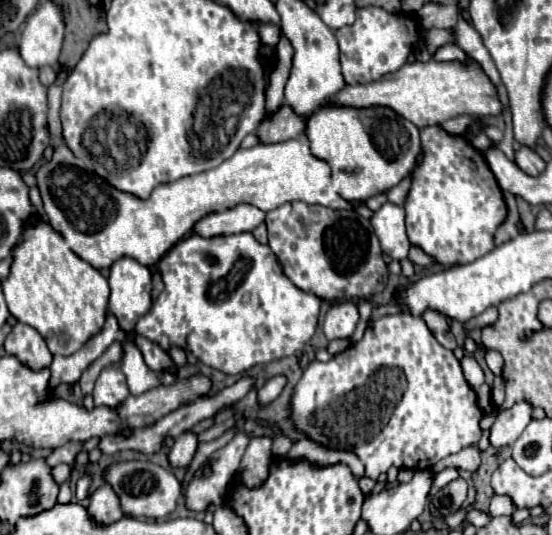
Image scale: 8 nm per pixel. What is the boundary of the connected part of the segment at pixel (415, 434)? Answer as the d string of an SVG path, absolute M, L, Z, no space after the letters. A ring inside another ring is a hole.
M396 313L396 315L384 315L376 321L372 321L366 331L364 337L356 343L350 345L346 351L334 355L330 361L322 363L322 361L314 361L308 365L308 369L304 371L302 379L298 381L296 389L294 389L294 397L292 397L292 411L294 411L294 423L300 431L304 431L310 439L314 439L320 445L326 445L330 449L346 449L346 451L354 451L362 463L366 465L366 477L370 479L378 479L380 473L386 473L392 465L398 469L412 469L412 471L422 471L422 469L430 469L432 465L436 465L440 459L454 455L458 451L462 451L468 445L474 445L480 441L482 437L482 429L480 429L480 421L484 417L484 411L478 405L478 397L474 393L474 389L468 385L468 381L464 379L460 361L454 357L454 353L446 347L442 347L436 337L432 335L432 331L428 329L428 325L424 323L422 317L414 317L410 313Z

